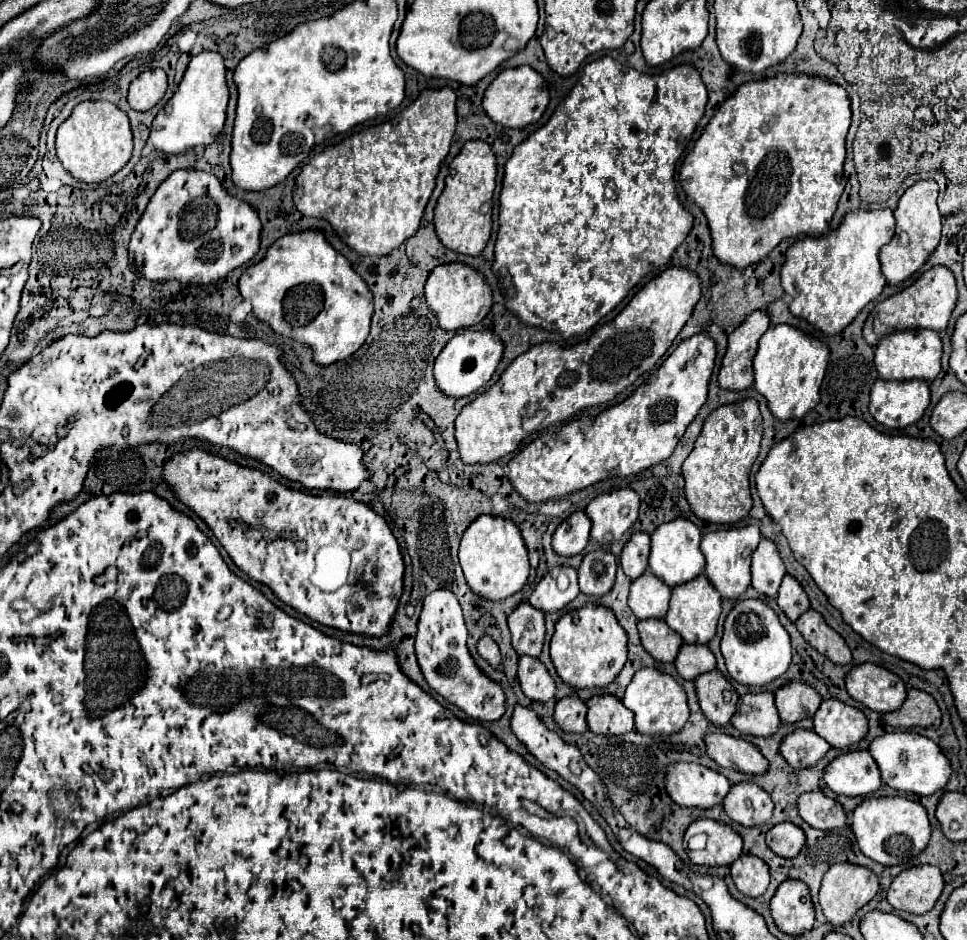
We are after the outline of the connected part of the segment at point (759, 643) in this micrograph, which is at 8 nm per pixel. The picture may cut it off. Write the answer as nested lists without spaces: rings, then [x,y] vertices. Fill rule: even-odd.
[[[738,600],[724,622],[722,656],[726,660],[728,674],[746,686],[764,686],[782,678],[792,662],[790,636],[780,624],[776,612],[762,600]]]

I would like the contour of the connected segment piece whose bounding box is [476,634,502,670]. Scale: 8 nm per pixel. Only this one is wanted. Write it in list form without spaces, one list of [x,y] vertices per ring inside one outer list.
[[[486,634],[486,636],[482,636],[480,640],[478,640],[478,644],[476,644],[476,648],[478,648],[478,654],[492,666],[492,668],[496,668],[496,670],[500,670],[500,666],[502,666],[502,656],[500,656],[500,648],[498,648],[498,644]]]

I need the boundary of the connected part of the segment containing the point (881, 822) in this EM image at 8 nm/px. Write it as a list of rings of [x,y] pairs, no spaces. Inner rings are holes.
[[[870,798],[864,800],[854,812],[852,812],[852,830],[856,834],[856,840],[862,848],[862,852],[884,864],[884,866],[896,866],[900,862],[908,862],[914,856],[918,856],[930,842],[932,826],[926,814],[926,808],[918,802],[912,802],[908,798]]]

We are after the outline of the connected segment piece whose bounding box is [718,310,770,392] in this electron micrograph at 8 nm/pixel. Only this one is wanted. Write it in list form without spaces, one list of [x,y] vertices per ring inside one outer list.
[[[752,312],[730,336],[728,350],[722,358],[722,368],[718,374],[720,388],[724,390],[748,390],[754,380],[750,360],[758,348],[758,340],[768,330],[770,318],[766,312]]]

